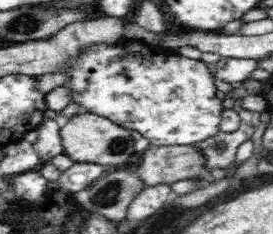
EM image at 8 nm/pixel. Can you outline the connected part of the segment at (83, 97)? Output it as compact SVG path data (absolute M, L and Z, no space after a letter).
M127 40L124 43L116 44L115 46L108 46L106 44L94 44L91 45L87 52L76 58L71 63L71 68L66 72L66 75L72 77L72 81L68 83L67 87L72 89L73 102L81 105L86 112L100 115L103 118L111 119L114 123L117 123L120 127L138 131L146 139L149 139L149 143L152 146L189 146L190 144L197 144L204 141L209 137L214 137L221 129L219 123L221 120L221 113L223 110L221 99L216 97L216 85L214 85L214 79L212 74L206 68L206 63L202 59L194 60L188 57L181 56L178 53L170 51L169 47L145 45L143 43L135 43L133 40Z

